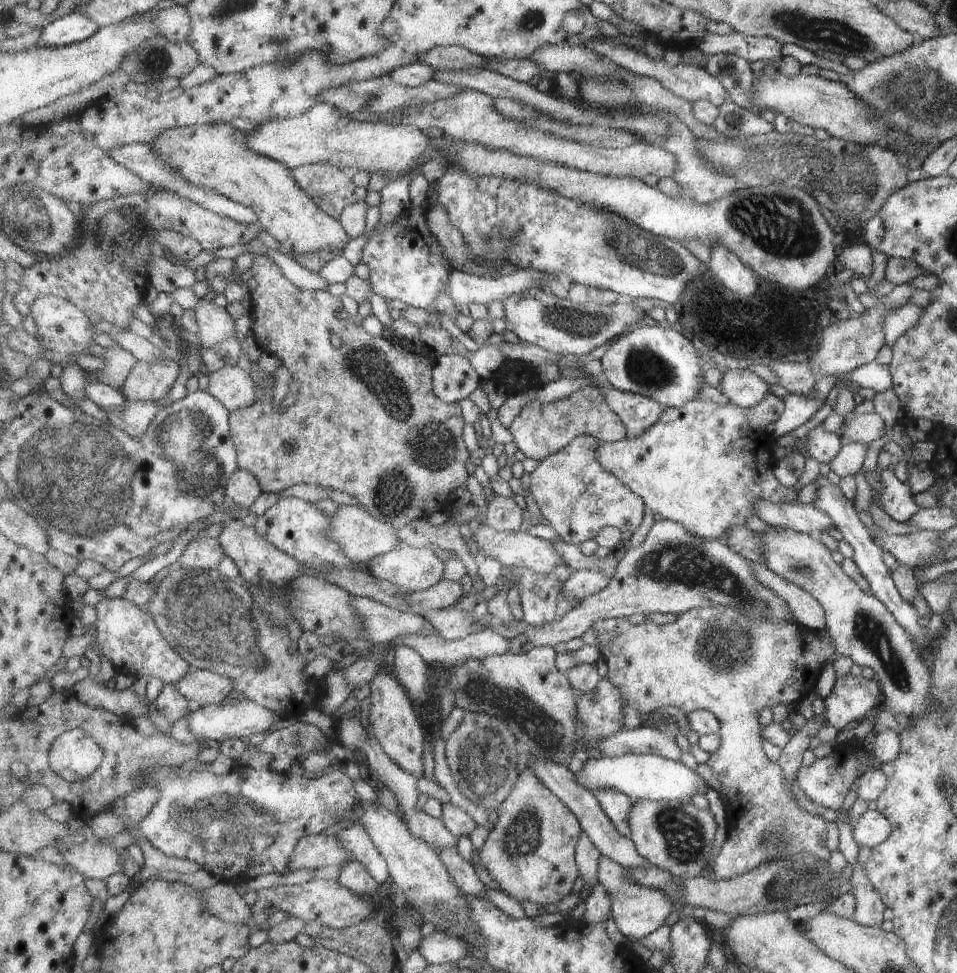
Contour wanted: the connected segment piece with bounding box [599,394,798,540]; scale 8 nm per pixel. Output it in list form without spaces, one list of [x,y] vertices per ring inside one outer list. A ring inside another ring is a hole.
[[[770,394],[759,402],[754,408],[747,409],[746,407],[739,407],[738,405],[718,406],[709,399],[696,399],[689,402],[683,407],[670,407],[663,414],[660,422],[653,426],[644,436],[637,439],[626,439],[611,443],[608,441],[599,442],[599,461],[605,466],[606,470],[612,474],[620,477],[633,491],[638,493],[653,510],[654,513],[659,514],[662,518],[683,524],[689,531],[696,534],[697,537],[712,540],[723,536],[724,533],[730,532],[729,528],[736,525],[744,525],[744,522],[752,515],[756,514],[755,506],[759,502],[753,501],[770,501],[772,503],[795,502],[798,493],[797,487],[785,487],[778,482],[774,476],[773,466],[778,460],[772,456],[771,445],[776,443],[776,439],[771,437],[765,430],[768,425],[775,423],[779,416],[784,412],[785,402],[774,394]]]

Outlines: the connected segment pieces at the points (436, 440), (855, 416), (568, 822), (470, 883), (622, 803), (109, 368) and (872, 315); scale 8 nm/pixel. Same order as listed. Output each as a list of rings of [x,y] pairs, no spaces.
[[[268,255],[254,256],[254,278],[258,281],[258,290],[254,294],[253,330],[258,346],[271,354],[278,356],[286,365],[295,380],[299,383],[297,401],[284,413],[275,409],[276,384],[267,383],[265,388],[269,395],[258,401],[254,406],[231,414],[232,434],[239,451],[239,468],[253,472],[262,483],[265,492],[282,492],[296,484],[315,484],[322,488],[332,488],[344,491],[359,499],[366,510],[371,511],[377,519],[392,523],[397,529],[403,529],[421,516],[430,517],[432,513],[442,511],[451,513],[452,500],[450,494],[460,486],[468,484],[468,460],[473,461],[465,441],[466,422],[459,403],[447,403],[436,394],[434,384],[434,364],[428,356],[418,356],[406,350],[400,340],[388,340],[384,336],[370,334],[366,327],[357,323],[344,310],[344,298],[327,290],[303,289],[296,286],[285,274],[280,265]]]
[[[850,411],[842,416],[842,444],[862,443],[869,445],[884,436],[884,420],[878,413],[855,413]]]
[[[530,768],[519,777],[517,787],[497,810],[499,821],[477,853],[499,890],[517,901],[534,902],[555,909],[574,890],[581,870],[577,850],[583,836],[578,815]]]
[[[458,845],[449,846],[438,850],[442,856],[444,864],[448,867],[451,875],[455,878],[458,886],[463,890],[466,896],[478,895],[480,898],[487,898],[487,888],[482,882],[482,878],[478,876],[476,868],[472,866],[469,860],[462,857],[458,851]]]
[[[598,789],[594,792],[618,830],[625,837],[632,839],[631,810],[634,809],[636,800],[617,789]]]
[[[120,347],[106,348],[102,358],[106,366],[101,371],[92,372],[101,382],[112,385],[118,390],[124,388],[128,377],[139,365],[139,358],[132,352]]]
[[[878,304],[865,309],[860,315],[826,328],[822,332],[822,342],[817,347],[816,354],[806,364],[811,366],[818,377],[828,375],[839,378],[841,374],[846,374],[874,361],[876,354],[885,344],[885,326],[883,322],[893,310],[890,305]]]

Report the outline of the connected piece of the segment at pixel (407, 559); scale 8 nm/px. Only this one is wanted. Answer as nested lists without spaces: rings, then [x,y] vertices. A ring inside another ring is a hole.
[[[402,544],[389,553],[371,559],[371,562],[367,564],[367,569],[380,580],[398,585],[408,594],[418,591],[427,591],[439,585],[445,578],[447,566],[444,560],[439,558],[438,554],[436,554],[432,548],[405,546]]]

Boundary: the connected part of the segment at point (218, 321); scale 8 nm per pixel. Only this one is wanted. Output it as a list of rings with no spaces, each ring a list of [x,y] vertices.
[[[211,294],[200,299],[195,308],[204,344],[207,348],[214,349],[228,339],[236,339],[236,322],[230,316],[226,307],[214,303]]]

